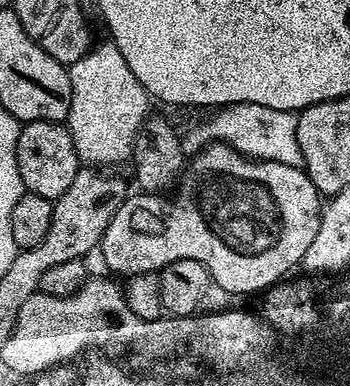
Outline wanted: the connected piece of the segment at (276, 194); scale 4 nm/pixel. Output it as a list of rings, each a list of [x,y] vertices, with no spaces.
[[[211,143],[204,149],[197,152],[188,160],[187,166],[184,168],[183,174],[180,176],[179,182],[176,184],[175,192],[177,196],[173,200],[165,199],[161,193],[136,193],[130,194],[125,202],[121,204],[121,208],[115,213],[115,217],[111,221],[111,225],[107,225],[107,229],[101,238],[101,246],[99,255],[105,258],[105,263],[110,267],[114,276],[125,275],[124,277],[132,277],[134,275],[148,275],[150,273],[160,272],[162,267],[166,267],[168,263],[174,263],[180,259],[190,259],[191,261],[199,261],[211,273],[211,277],[215,277],[215,281],[223,290],[229,292],[230,296],[249,295],[252,291],[261,293],[266,288],[272,286],[278,280],[284,280],[300,264],[303,256],[307,253],[307,249],[311,245],[311,241],[315,241],[315,233],[321,224],[321,212],[323,210],[323,199],[319,194],[315,184],[309,180],[308,175],[299,167],[291,165],[283,165],[275,161],[263,161],[262,159],[247,159],[240,155],[234,147],[229,147],[225,143]]]

